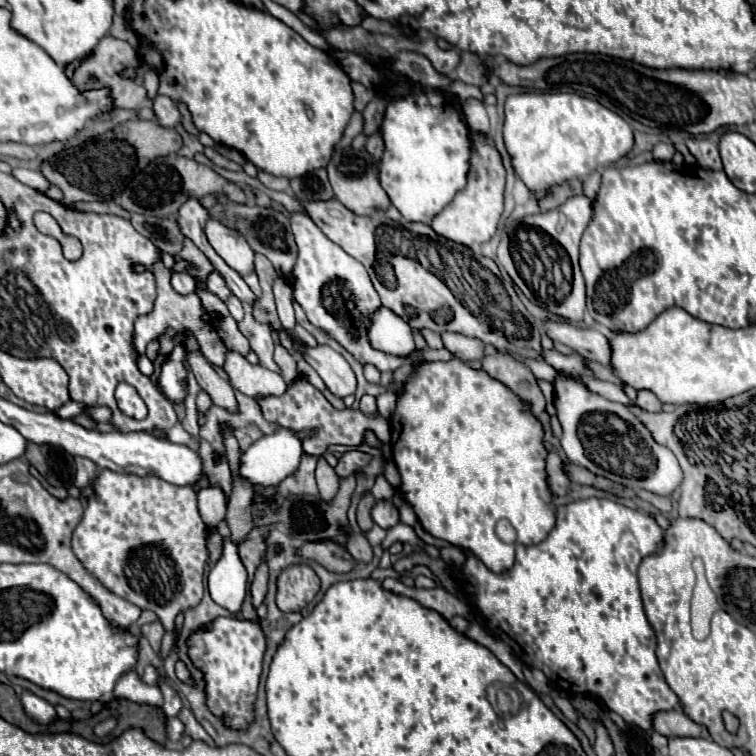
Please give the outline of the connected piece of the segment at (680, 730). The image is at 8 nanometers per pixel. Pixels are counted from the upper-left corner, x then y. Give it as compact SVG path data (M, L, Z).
M680 708L660 710L652 716L652 730L670 738L670 736L708 736L708 730L692 722Z

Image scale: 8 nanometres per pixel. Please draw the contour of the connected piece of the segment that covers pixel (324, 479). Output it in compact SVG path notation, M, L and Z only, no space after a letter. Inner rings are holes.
M324 456L318 458L318 464L316 464L316 482L318 482L322 500L330 502L338 492L338 478L336 478L334 468L330 468L330 464L326 462Z

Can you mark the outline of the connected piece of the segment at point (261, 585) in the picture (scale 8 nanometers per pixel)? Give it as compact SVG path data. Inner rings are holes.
M260 564L258 570L256 570L256 576L254 576L254 582L252 582L252 586L250 586L252 604L254 604L256 608L264 602L266 590L268 590L268 566L266 566L266 564Z

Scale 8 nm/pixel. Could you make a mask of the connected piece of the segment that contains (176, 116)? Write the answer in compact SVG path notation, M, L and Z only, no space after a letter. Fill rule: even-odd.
M156 96L154 98L154 112L156 112L156 118L162 126L166 128L174 128L178 122L180 122L180 112L178 112L178 106L172 98L168 96Z

